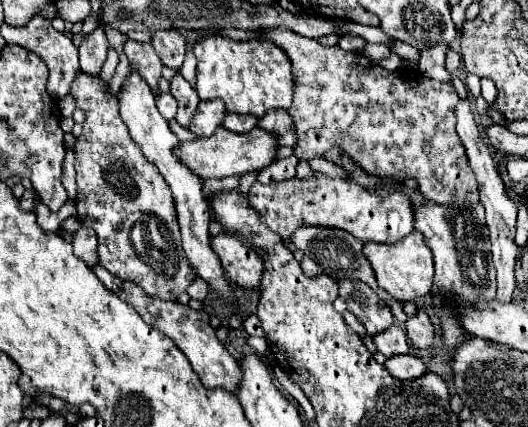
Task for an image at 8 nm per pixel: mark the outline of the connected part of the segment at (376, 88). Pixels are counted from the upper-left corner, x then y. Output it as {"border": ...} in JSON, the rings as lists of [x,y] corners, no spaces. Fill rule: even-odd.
{"border":[[[271,28],[261,36],[261,40],[275,42],[293,62],[295,96],[289,114],[297,130],[297,158],[311,160],[315,156],[323,156],[325,150],[339,144],[371,176],[393,180],[415,178],[419,182],[419,192],[429,196],[435,204],[449,204],[455,200],[479,202],[475,176],[469,168],[465,148],[455,132],[455,104],[459,102],[459,96],[451,84],[425,78],[409,68],[389,72],[377,62],[373,64],[373,60],[363,54],[345,52],[339,46],[323,46],[317,40],[303,38],[287,28]]]}

